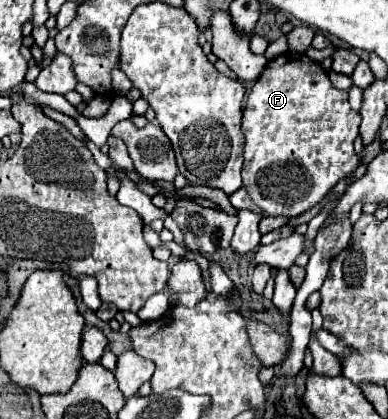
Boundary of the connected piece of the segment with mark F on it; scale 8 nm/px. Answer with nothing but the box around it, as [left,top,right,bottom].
[241,51,361,217]

